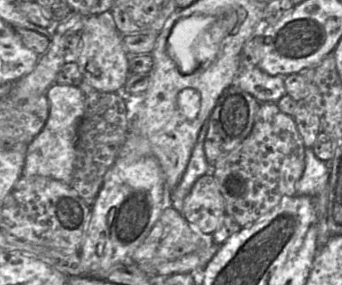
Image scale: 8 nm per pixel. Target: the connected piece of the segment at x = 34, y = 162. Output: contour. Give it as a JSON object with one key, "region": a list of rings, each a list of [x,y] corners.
{"region":[[[57,83],[49,87],[45,96],[49,102],[48,118],[42,130],[27,147],[22,176],[45,176],[71,185],[78,127],[85,110],[85,96],[76,86]]]}

